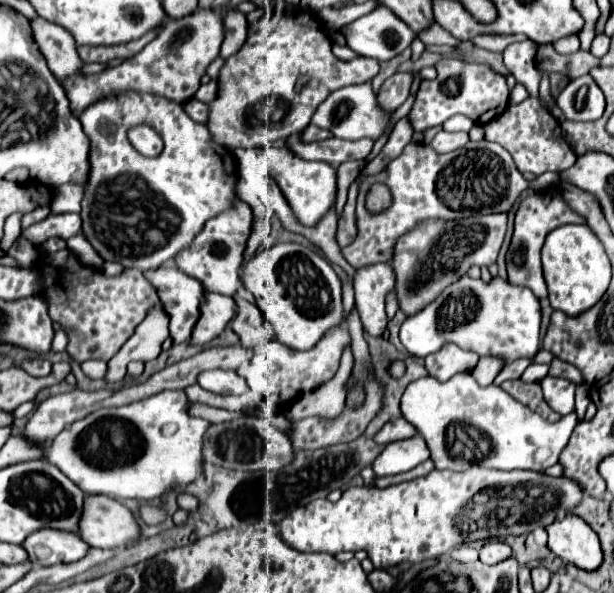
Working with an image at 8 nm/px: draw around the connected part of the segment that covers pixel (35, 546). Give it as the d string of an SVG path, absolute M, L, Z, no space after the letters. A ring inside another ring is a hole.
M37 530L31 534L23 548L35 566L55 566L73 564L89 552L89 546L79 538L79 534L69 534L61 530Z

